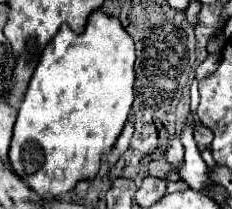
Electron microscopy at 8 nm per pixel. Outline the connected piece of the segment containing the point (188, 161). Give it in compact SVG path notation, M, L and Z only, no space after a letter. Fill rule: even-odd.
M189 122L185 124L185 130L183 130L183 136L181 136L181 144L185 146L185 160L183 160L183 166L179 170L179 176L193 188L207 188L209 184L209 176L207 176L207 164L205 160L201 158L199 154L199 148L195 144L195 138L193 138L193 132L189 128Z

